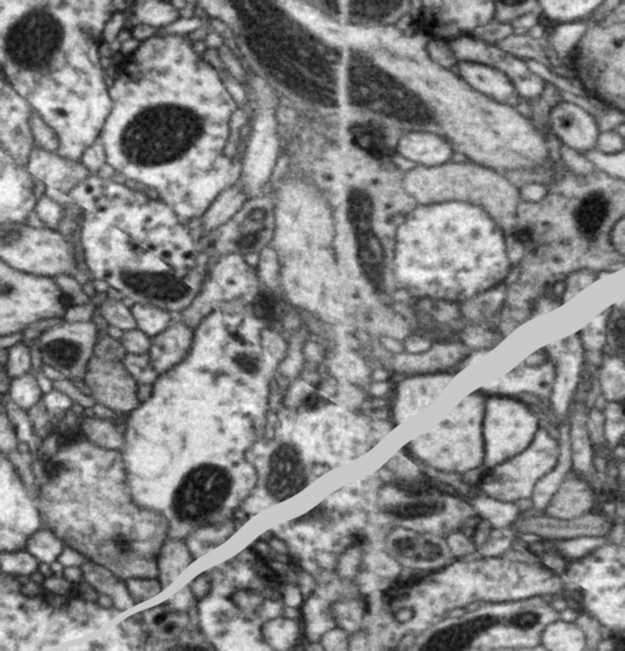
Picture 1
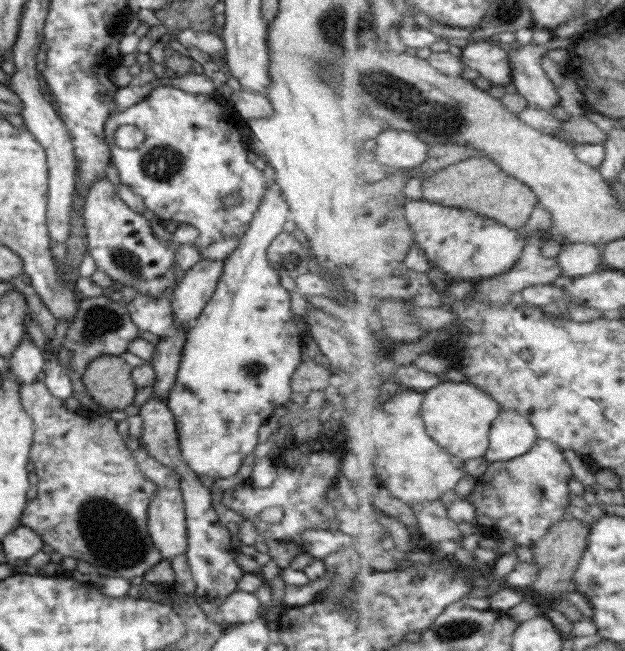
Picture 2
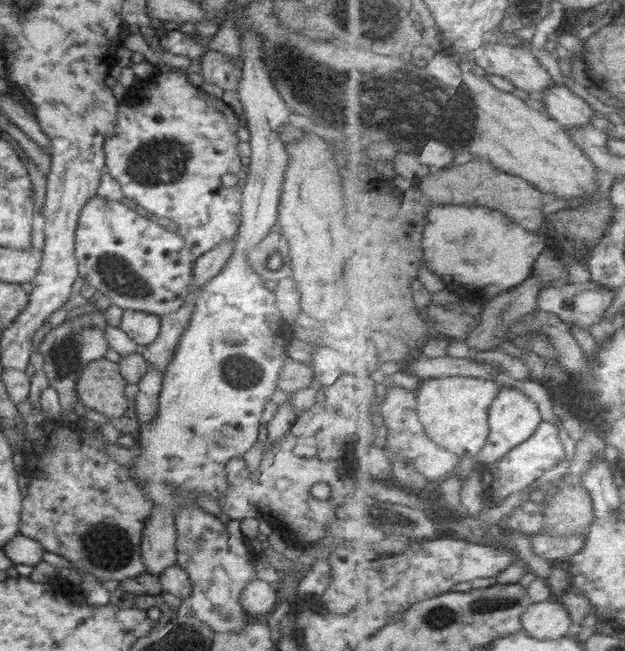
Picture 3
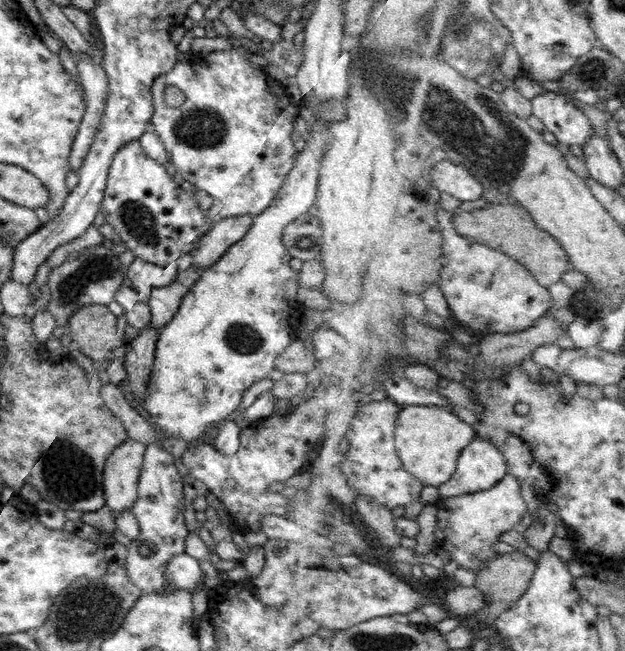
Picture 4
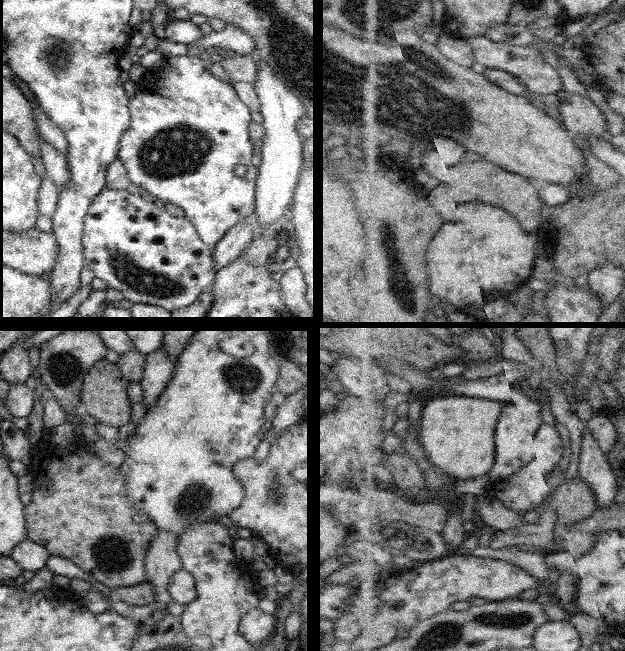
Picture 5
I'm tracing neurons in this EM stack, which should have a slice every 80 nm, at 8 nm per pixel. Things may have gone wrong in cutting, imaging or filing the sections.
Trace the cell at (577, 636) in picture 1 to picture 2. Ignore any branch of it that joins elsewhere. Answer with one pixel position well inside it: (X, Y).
(539, 640)

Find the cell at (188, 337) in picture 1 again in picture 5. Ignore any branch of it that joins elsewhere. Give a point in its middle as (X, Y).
(158, 369)

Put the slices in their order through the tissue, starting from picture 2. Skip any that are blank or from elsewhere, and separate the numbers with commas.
2, 4, 3, 5, 1

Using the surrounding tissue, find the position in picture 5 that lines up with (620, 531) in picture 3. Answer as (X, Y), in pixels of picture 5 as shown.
(619, 534)

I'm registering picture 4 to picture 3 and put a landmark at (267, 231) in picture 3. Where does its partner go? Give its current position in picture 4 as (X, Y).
(303, 209)

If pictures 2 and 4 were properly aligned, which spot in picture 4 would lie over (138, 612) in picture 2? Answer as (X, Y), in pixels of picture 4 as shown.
(73, 546)

